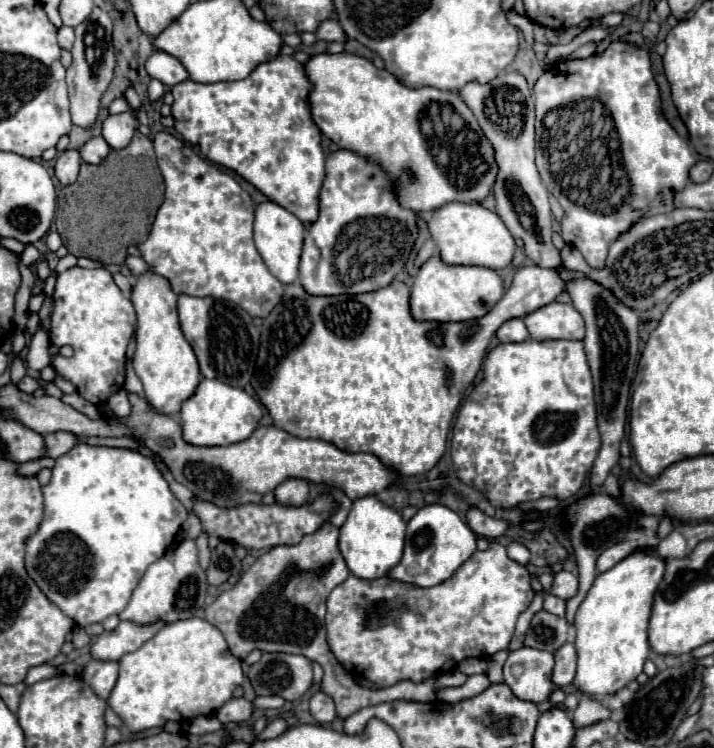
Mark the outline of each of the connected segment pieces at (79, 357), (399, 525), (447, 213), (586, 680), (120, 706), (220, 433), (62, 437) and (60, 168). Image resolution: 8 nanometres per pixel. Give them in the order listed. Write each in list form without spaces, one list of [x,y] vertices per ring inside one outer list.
[[[72,267],[60,273],[56,281],[50,339],[58,347],[70,345],[76,353],[72,357],[58,355],[50,365],[64,379],[72,381],[86,401],[94,405],[108,401],[124,385],[126,347],[134,335],[134,323],[136,313],[130,299],[116,287],[106,269]]]
[[[368,495],[368,497],[356,499],[352,503],[348,519],[340,527],[340,539],[338,539],[340,553],[350,573],[360,579],[384,577],[388,569],[392,569],[402,557],[404,531],[406,531],[406,523],[400,517],[400,513],[388,507],[386,503],[382,503],[378,497]]]
[[[448,203],[434,211],[430,219],[430,235],[446,263],[452,265],[480,265],[488,269],[504,269],[512,263],[518,249],[506,223],[496,211],[484,207],[484,203]]]
[[[636,549],[612,569],[594,579],[592,589],[576,613],[578,669],[574,685],[586,695],[608,695],[626,687],[648,657],[648,621],[654,593],[664,579],[666,561],[656,549]]]
[[[190,617],[160,629],[140,649],[120,659],[120,677],[108,705],[122,717],[130,731],[162,727],[166,721],[212,715],[232,699],[234,689],[244,681],[242,661],[232,657],[220,629],[204,619]]]
[[[202,379],[194,395],[182,403],[180,427],[186,443],[218,447],[218,445],[232,445],[248,439],[252,431],[258,427],[260,417],[262,417],[262,411],[258,403],[244,389],[224,385],[222,381]]]
[[[59,431],[45,435],[44,442],[46,443],[46,457],[56,459],[56,457],[68,453],[72,447],[76,447],[80,443],[80,437],[74,433],[68,433],[68,431]]]
[[[68,149],[56,157],[54,173],[62,185],[70,185],[72,181],[76,181],[78,169],[80,169],[80,153],[76,149]]]

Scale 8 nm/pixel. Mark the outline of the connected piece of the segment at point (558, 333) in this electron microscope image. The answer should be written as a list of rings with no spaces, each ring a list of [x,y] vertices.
[[[552,301],[524,317],[532,339],[584,339],[584,319],[572,307]]]

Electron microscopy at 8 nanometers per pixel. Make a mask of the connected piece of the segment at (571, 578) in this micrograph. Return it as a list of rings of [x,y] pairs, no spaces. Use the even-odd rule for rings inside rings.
[[[560,571],[554,575],[554,585],[552,585],[552,595],[562,597],[562,599],[570,599],[578,593],[578,577],[568,573],[568,571]]]

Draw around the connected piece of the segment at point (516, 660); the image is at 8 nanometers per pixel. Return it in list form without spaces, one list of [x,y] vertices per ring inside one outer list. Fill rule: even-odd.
[[[520,647],[508,653],[504,663],[504,683],[518,699],[542,703],[554,691],[554,663],[554,653],[550,651]]]

